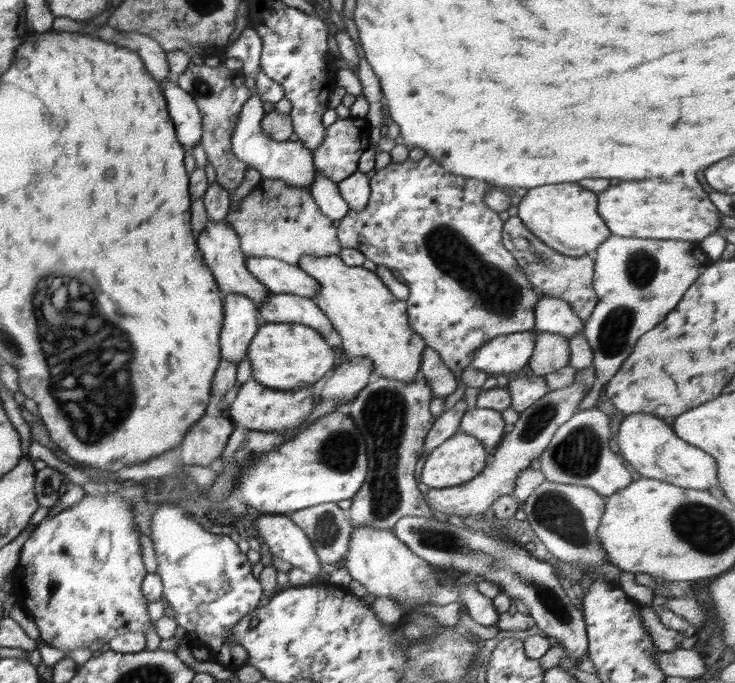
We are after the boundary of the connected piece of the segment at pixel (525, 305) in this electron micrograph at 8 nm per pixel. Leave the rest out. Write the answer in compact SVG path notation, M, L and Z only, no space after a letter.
M430 155L414 161L410 158L400 164L390 162L385 168L382 168L372 176L369 180L371 196L368 205L362 212L354 212L350 210L342 220L337 223L337 237L341 249L359 250L366 259L372 260L376 265L384 264L396 274L402 274L404 282L409 288L409 297L405 300L407 304L407 315L410 326L416 334L424 339L427 346L432 350L436 350L442 358L442 362L446 364L451 371L464 370L472 364L472 358L476 356L478 348L484 346L486 342L490 342L492 338L498 336L506 336L516 332L526 332L534 329L536 317L534 317L534 308L536 300L540 298L540 294L532 288L530 281L526 278L524 271L518 265L518 261L506 250L502 244L503 224L499 217L499 212L486 207L483 202L486 192L493 188L493 184L480 181L476 178L466 178L452 174L444 170L438 161L434 161Z

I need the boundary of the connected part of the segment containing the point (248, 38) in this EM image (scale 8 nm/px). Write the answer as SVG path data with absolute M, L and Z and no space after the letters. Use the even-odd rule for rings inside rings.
M252 25L246 26L238 39L227 47L226 57L240 58L243 61L243 72L247 77L258 77L260 58L262 56L262 39Z

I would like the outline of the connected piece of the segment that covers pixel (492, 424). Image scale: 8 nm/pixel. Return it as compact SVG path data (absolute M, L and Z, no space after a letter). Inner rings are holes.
M478 408L467 411L462 418L459 432L476 438L487 453L485 466L491 464L494 451L505 438L506 422L502 419L499 411L491 408Z

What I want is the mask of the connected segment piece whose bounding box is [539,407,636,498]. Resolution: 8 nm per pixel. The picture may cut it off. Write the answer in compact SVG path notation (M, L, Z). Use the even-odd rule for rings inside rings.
M597 407L579 410L555 431L539 458L540 470L545 481L557 484L582 486L607 498L632 484L635 473L629 469L624 458L609 448L611 440L610 419Z

